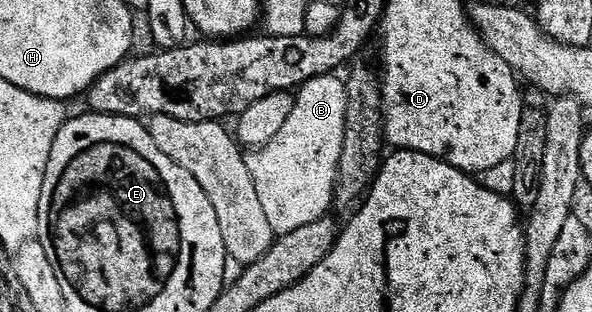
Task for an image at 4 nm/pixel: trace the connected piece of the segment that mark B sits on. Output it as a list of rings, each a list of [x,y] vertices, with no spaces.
[[[337,75],[316,77],[307,82],[306,85],[302,85],[300,89],[296,90],[293,110],[291,111],[291,116],[287,119],[287,123],[283,123],[283,131],[279,131],[279,135],[275,135],[275,139],[271,139],[271,143],[267,143],[262,149],[258,149],[248,154],[247,160],[249,163],[249,170],[251,171],[251,179],[255,179],[255,192],[259,194],[259,199],[263,203],[263,212],[267,215],[267,219],[271,223],[271,231],[275,235],[290,233],[291,231],[299,231],[299,227],[307,227],[307,223],[315,223],[320,217],[326,216],[326,214],[334,208],[333,193],[337,189],[339,157],[343,155],[343,131],[345,130],[346,123],[347,91],[345,90],[344,80]]]

